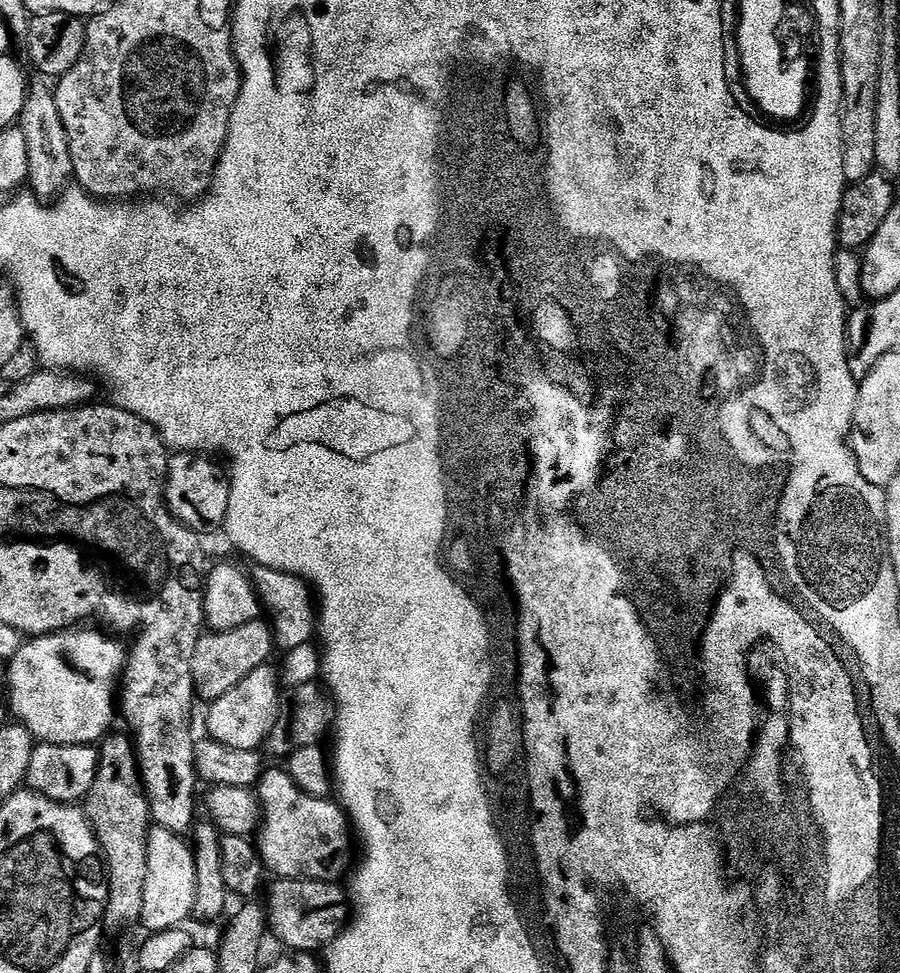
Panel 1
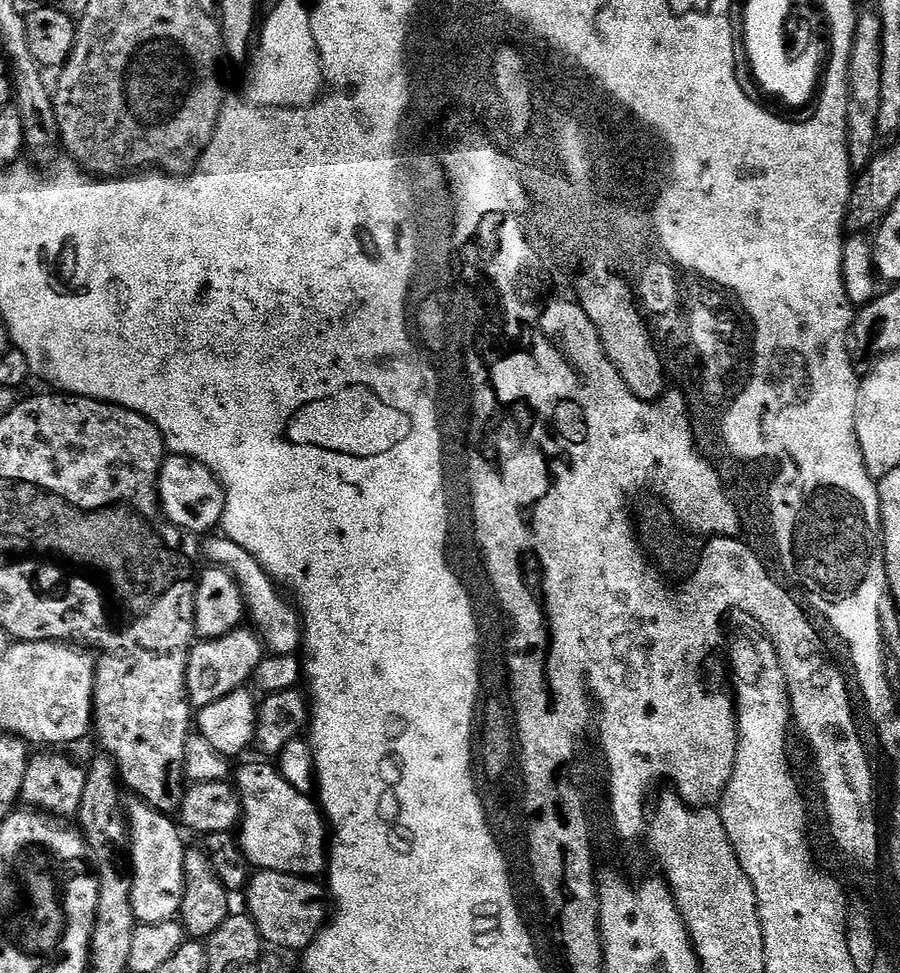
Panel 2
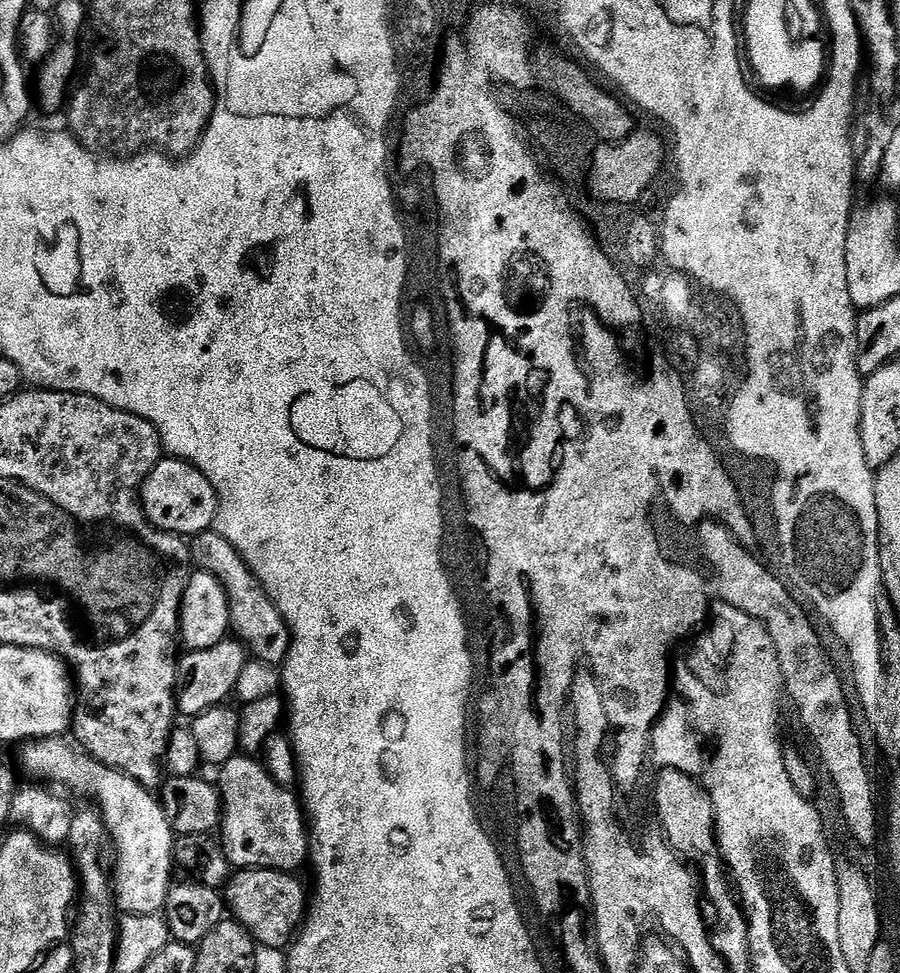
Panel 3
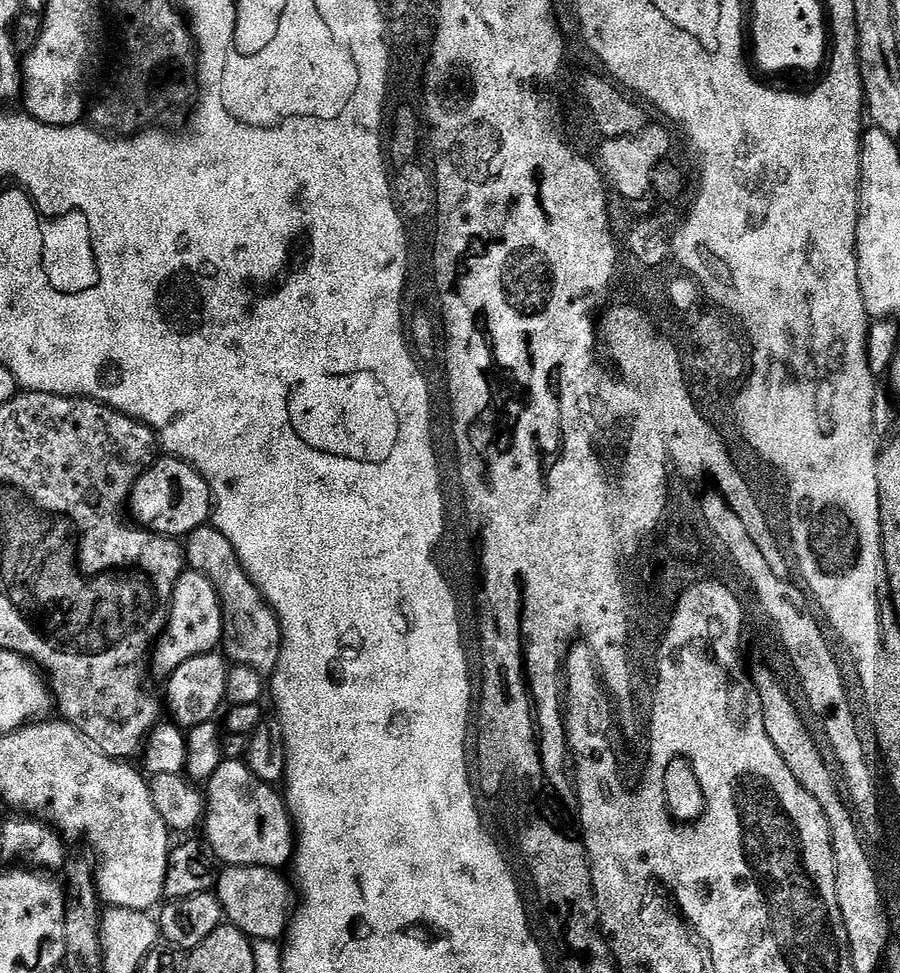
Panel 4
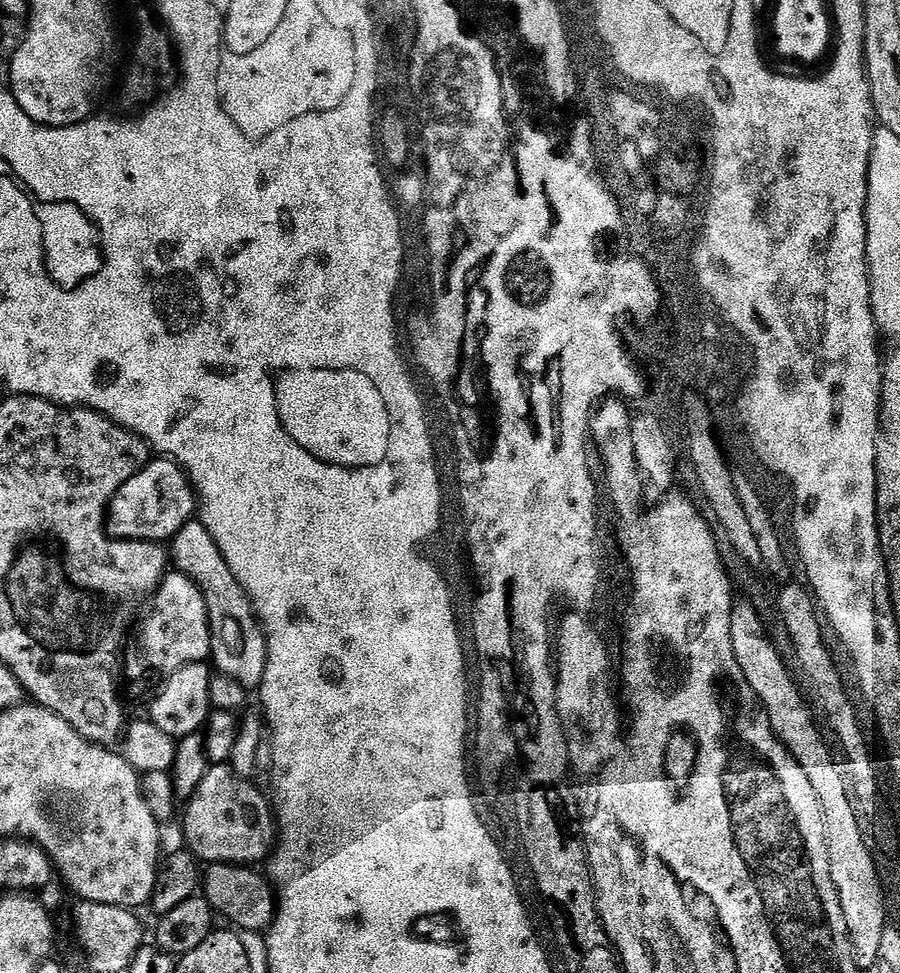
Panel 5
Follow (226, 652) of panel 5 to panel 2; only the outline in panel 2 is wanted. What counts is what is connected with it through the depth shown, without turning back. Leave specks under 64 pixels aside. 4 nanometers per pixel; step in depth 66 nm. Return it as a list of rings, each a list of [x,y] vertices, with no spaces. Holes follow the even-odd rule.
[[[208,534],[202,540],[202,556],[205,561],[208,560],[209,565],[226,570],[232,575],[234,582],[238,582],[244,599],[247,619],[249,621],[252,619],[251,627],[260,637],[260,643],[271,655],[291,656],[301,651],[304,638],[302,617],[295,603],[285,595],[281,585],[266,574],[266,570],[254,558],[254,554],[242,550],[238,542],[230,542],[228,536]]]

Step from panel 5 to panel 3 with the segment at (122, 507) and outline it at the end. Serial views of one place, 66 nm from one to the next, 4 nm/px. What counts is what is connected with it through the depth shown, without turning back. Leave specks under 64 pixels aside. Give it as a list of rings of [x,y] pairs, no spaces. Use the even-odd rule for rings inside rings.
[[[164,458],[145,478],[140,488],[140,503],[144,505],[146,518],[159,531],[191,538],[199,532],[209,531],[215,525],[220,500],[206,474],[199,472],[187,460]]]

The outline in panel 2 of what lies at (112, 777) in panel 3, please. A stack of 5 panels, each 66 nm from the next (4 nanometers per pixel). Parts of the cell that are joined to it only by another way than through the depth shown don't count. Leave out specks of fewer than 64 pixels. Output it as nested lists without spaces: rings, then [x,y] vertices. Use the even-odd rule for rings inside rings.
[[[136,802],[132,809],[129,807],[126,819],[130,829],[130,879],[136,919],[140,924],[175,920],[180,915],[184,897],[186,843],[180,837],[181,829],[171,815],[154,810],[143,802]]]

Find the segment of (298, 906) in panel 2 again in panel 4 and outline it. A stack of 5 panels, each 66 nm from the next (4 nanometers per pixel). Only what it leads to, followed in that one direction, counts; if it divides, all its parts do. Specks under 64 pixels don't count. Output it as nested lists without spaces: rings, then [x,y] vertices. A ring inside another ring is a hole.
[[[262,866],[221,867],[214,895],[224,911],[224,920],[242,930],[249,940],[283,941],[294,915],[294,888],[287,875]]]

